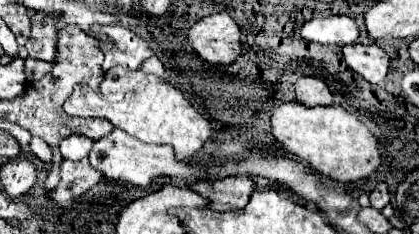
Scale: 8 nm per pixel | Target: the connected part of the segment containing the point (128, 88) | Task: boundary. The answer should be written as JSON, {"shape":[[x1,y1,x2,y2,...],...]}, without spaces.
{"shape":[[115,67,107,73,105,81,101,83,101,89,95,93,93,89,82,89,82,84,74,87,73,95,65,101,63,105,64,111,69,115,79,115,79,117,105,117,107,121,111,121,115,127,127,131,129,135,137,137,143,143,151,143,151,145,171,145,175,151,175,157,179,161,189,161,191,157,195,157,195,153,203,147,203,143,209,139,211,127,209,123,191,107,191,103,169,83,161,81,155,75,147,75,143,71,127,71,121,67]]}

